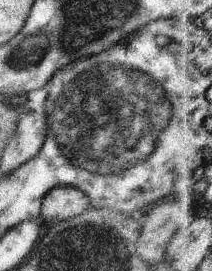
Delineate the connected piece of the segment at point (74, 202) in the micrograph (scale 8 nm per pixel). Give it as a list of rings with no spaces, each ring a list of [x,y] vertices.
[[[72,186],[57,187],[42,200],[41,219],[66,221],[79,216],[90,207],[90,197],[80,189]]]

